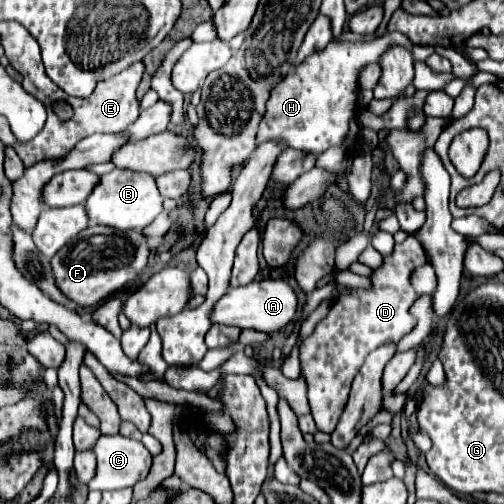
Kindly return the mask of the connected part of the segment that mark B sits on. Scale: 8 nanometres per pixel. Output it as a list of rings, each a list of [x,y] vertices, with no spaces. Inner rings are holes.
[[[115,169],[99,177],[99,185],[95,185],[95,189],[85,201],[85,209],[87,209],[89,223],[107,225],[119,231],[129,231],[129,229],[143,229],[149,223],[153,223],[153,219],[163,211],[161,203],[163,197],[157,191],[153,175]]]

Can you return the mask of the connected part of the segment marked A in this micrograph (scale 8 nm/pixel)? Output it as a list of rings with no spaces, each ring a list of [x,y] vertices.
[[[263,279],[263,281],[253,281],[245,287],[229,289],[217,303],[211,313],[211,323],[213,325],[233,325],[241,329],[255,329],[263,333],[277,331],[285,327],[289,321],[293,321],[297,315],[297,297],[293,289],[285,281],[273,281],[273,279]]]

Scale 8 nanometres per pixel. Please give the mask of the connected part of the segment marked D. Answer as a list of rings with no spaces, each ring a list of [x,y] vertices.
[[[407,237],[401,245],[395,247],[391,255],[383,259],[379,269],[373,269],[369,279],[369,289],[351,289],[335,297],[331,309],[325,319],[321,319],[315,331],[301,343],[299,347],[299,361],[301,361],[301,375],[307,381],[307,397],[311,405],[311,415],[317,423],[319,431],[331,433],[345,409],[351,381],[359,365],[385,341],[403,339],[415,327],[415,317],[409,313],[411,305],[419,299],[417,291],[411,285],[411,273],[425,265],[425,251],[415,241],[415,237]]]

